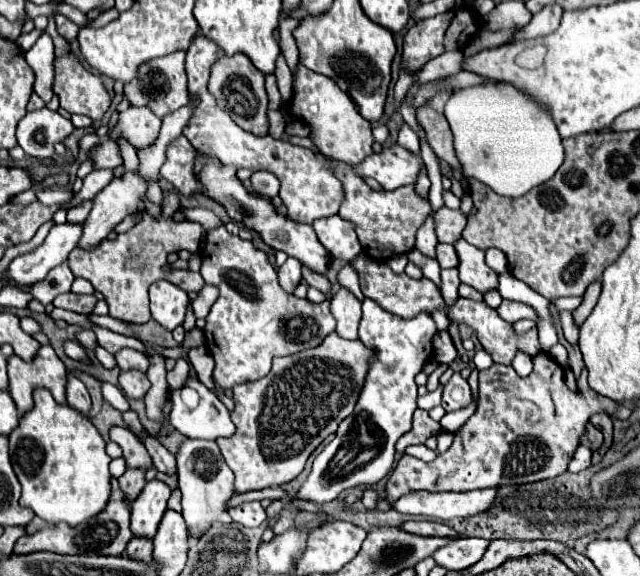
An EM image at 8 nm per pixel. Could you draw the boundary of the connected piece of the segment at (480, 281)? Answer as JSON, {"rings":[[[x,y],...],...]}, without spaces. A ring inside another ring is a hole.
{"rings":[[[458,239],[454,243],[456,255],[460,259],[460,281],[472,285],[480,293],[486,293],[488,289],[496,289],[496,273],[486,265],[484,251],[478,247],[472,247],[466,239]]]}

